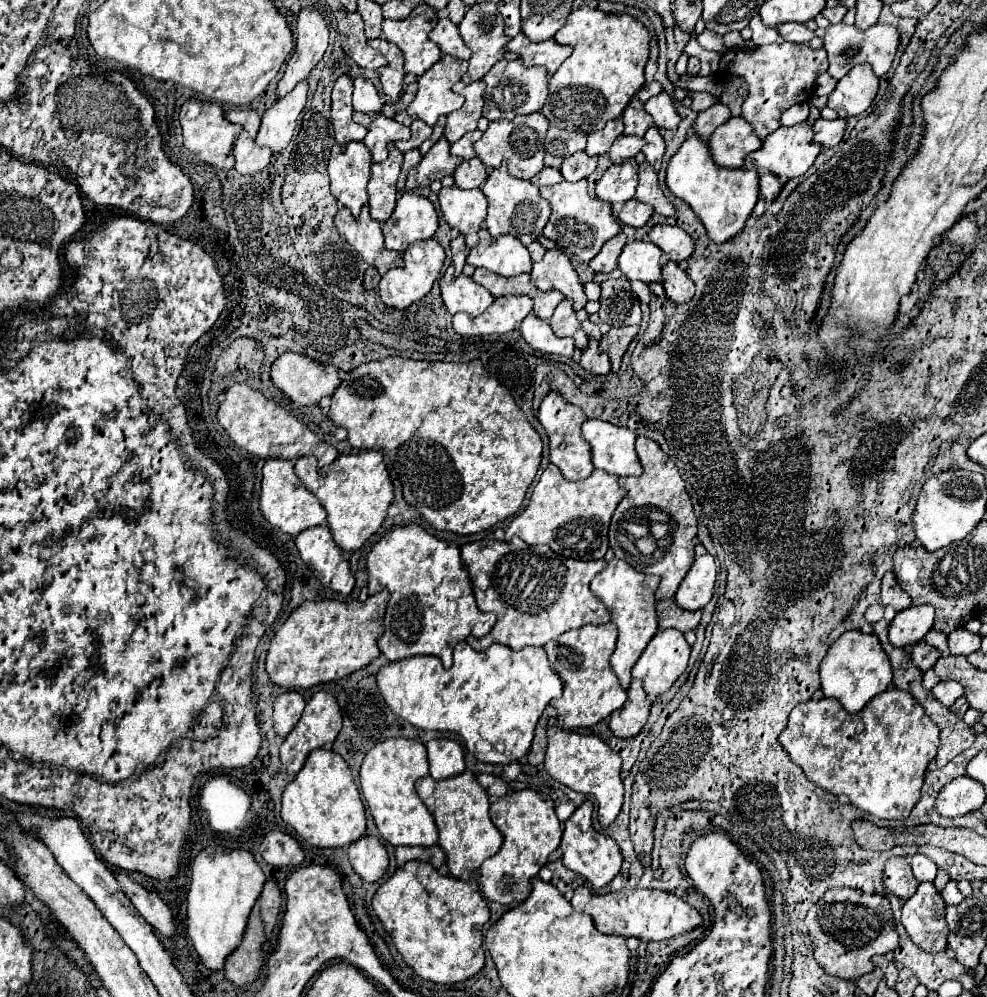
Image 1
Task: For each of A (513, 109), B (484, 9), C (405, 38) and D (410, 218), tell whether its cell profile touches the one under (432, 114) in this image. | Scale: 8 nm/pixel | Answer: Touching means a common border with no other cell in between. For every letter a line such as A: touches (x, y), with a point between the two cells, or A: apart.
A: apart
B: touches (466, 70)
C: touches (430, 66)
D: apart

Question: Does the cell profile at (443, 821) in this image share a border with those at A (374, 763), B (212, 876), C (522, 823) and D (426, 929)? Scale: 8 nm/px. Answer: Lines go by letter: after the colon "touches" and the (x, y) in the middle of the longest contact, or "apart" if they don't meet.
A: touches (427, 807)
B: apart
C: touches (499, 834)
D: touches (443, 851)

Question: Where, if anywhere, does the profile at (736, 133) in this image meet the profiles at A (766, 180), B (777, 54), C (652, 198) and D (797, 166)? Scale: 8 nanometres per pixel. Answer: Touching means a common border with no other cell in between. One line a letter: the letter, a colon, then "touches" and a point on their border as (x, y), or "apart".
A: apart
B: touches (752, 128)
C: apart
D: touches (752, 151)

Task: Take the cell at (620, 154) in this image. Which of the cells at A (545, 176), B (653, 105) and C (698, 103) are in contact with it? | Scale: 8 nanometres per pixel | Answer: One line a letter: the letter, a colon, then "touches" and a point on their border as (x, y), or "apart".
A: apart
B: apart
C: apart

